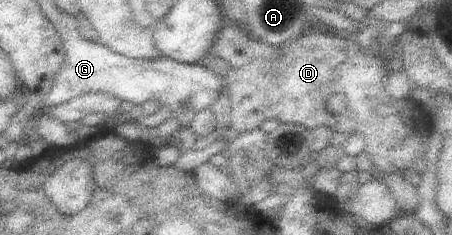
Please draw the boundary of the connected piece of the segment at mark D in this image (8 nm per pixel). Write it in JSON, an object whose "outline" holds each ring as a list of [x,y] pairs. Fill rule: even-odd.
{"outline":[[[242,21],[236,25],[223,25],[218,32],[212,47],[209,49],[208,57],[211,60],[221,62],[221,70],[225,73],[225,86],[230,102],[229,127],[237,134],[260,128],[261,123],[271,118],[278,124],[300,124],[307,130],[313,130],[319,125],[330,127],[335,132],[341,132],[350,136],[360,135],[363,139],[363,149],[366,157],[370,159],[374,170],[382,173],[389,173],[393,176],[399,175],[403,169],[413,171],[419,178],[426,169],[424,154],[426,153],[429,136],[426,131],[418,131],[418,123],[414,121],[412,109],[414,105],[408,103],[409,98],[404,101],[396,101],[388,97],[384,91],[384,81],[388,70],[386,69],[386,55],[379,46],[372,44],[368,51],[358,47],[354,38],[338,37],[328,33],[300,33],[295,38],[286,40],[280,47],[266,49],[266,57],[276,55],[278,58],[254,61],[254,40],[255,37],[244,27]],[[336,93],[344,95],[344,109],[332,115],[326,110],[326,99]]]}

